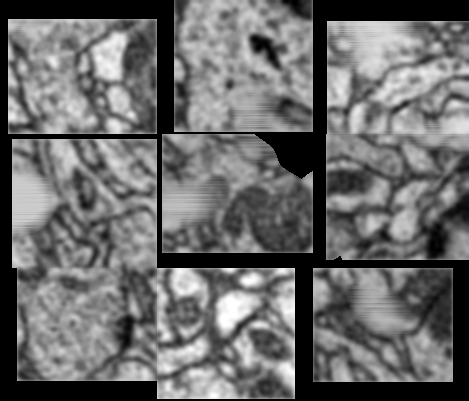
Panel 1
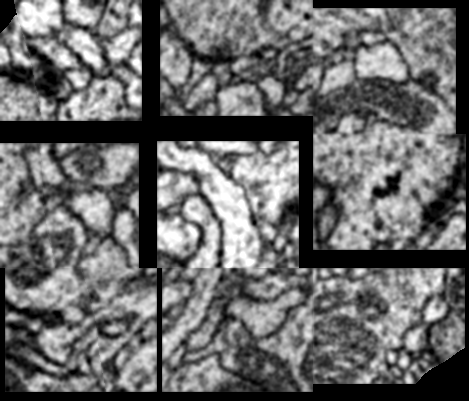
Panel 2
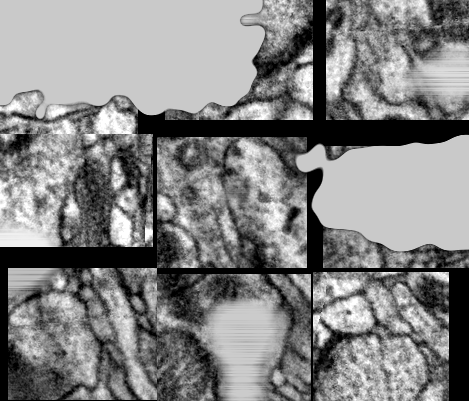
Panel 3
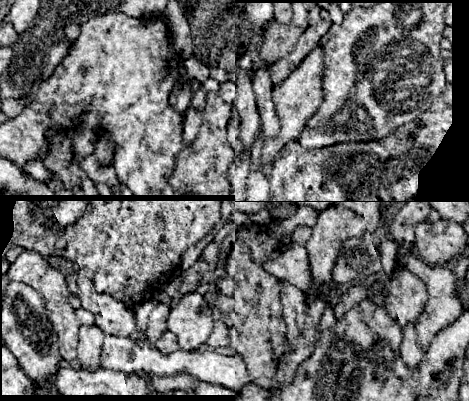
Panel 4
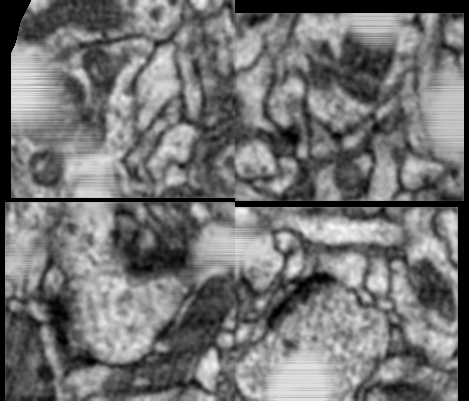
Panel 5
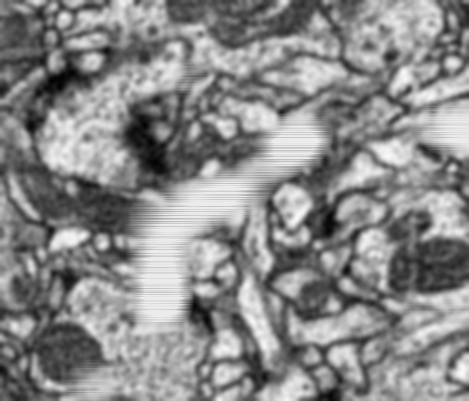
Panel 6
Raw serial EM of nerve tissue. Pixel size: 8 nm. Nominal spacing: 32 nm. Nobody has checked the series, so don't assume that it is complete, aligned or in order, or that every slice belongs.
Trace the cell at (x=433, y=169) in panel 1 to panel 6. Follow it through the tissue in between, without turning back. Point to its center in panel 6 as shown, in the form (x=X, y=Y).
(x=225, y=374)

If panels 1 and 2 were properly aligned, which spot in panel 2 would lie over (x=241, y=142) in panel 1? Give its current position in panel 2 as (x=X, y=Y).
(x=423, y=330)

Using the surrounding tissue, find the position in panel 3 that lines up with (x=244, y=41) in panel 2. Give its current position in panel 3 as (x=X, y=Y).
(x=327, y=387)

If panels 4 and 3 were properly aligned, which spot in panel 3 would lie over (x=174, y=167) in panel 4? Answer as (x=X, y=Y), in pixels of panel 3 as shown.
(x=225, y=183)

